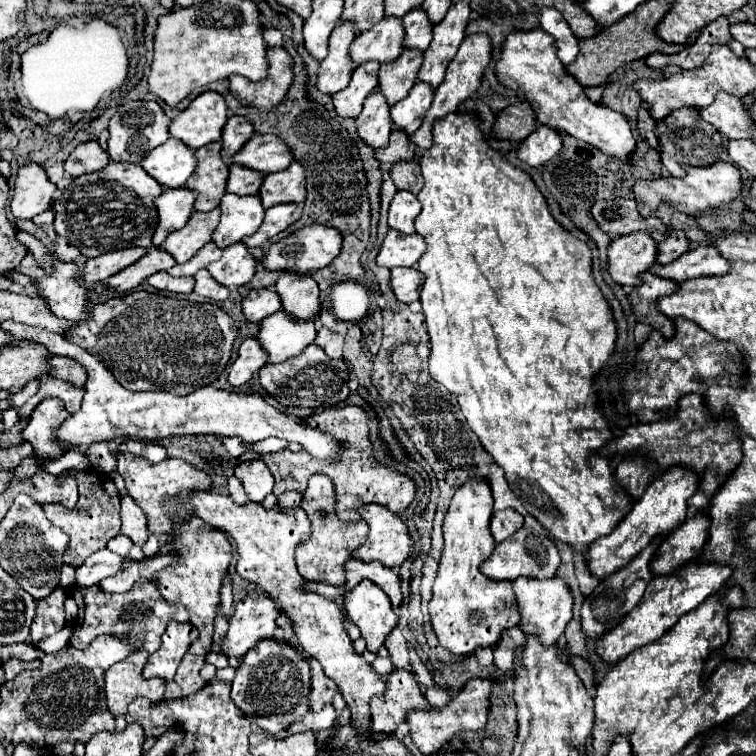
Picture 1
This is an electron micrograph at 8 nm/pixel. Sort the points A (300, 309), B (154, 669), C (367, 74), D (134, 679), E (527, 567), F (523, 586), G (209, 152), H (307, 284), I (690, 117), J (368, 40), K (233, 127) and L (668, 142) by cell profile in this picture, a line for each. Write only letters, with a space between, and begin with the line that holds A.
A H
B
C
D
E
F
G
I L
J
K

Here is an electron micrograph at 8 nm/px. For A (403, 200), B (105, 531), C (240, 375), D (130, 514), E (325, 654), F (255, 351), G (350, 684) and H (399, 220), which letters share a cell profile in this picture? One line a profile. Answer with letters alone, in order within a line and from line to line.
A H
B
C F
D
E G

